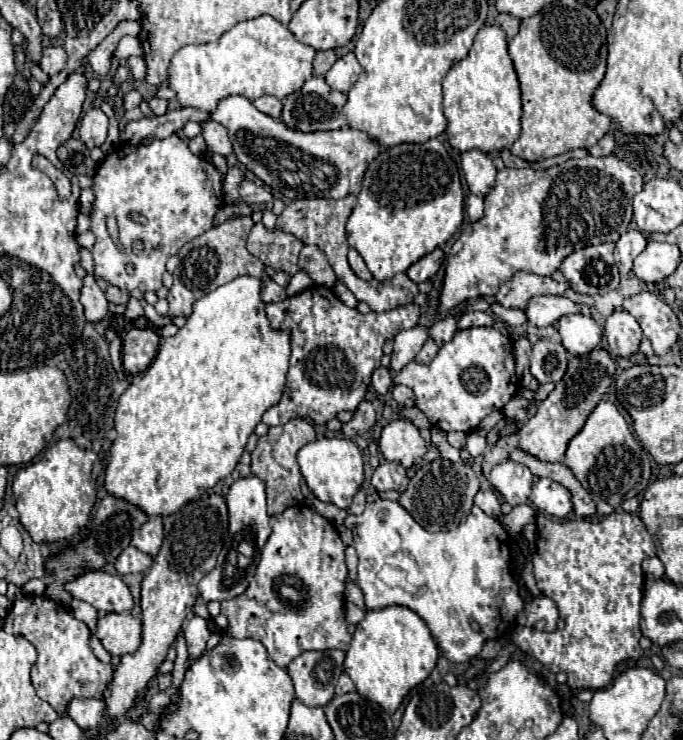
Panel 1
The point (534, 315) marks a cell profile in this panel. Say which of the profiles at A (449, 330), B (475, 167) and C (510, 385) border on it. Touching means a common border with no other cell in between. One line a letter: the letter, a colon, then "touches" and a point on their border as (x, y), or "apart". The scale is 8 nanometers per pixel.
A: apart
B: apart
C: apart

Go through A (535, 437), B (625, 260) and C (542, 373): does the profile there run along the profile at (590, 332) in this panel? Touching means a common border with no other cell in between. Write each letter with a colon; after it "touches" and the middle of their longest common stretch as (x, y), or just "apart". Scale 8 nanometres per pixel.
A: touches (585, 353)
B: apart
C: touches (564, 347)

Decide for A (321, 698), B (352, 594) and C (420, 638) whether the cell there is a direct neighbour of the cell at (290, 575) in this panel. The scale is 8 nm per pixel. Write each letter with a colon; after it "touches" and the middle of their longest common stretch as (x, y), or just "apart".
A: touches (315, 650)
B: touches (343, 592)
C: touches (350, 641)

